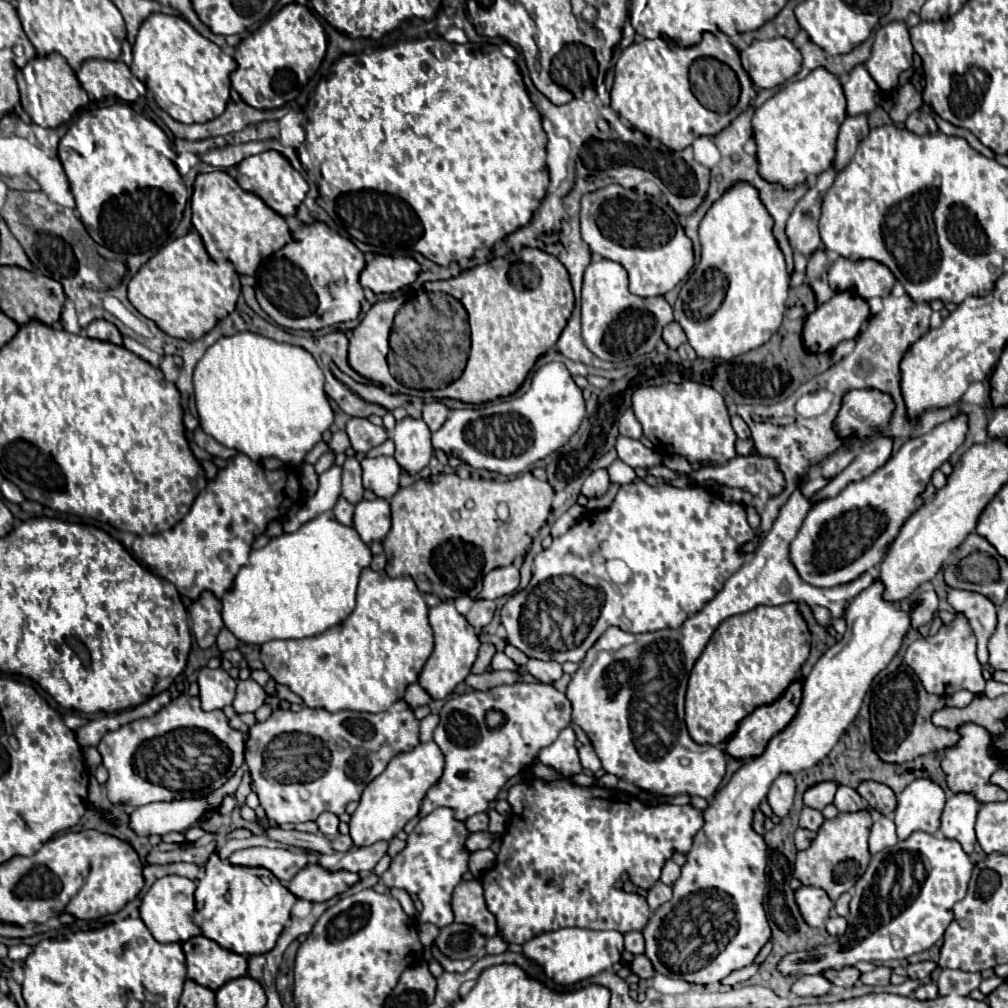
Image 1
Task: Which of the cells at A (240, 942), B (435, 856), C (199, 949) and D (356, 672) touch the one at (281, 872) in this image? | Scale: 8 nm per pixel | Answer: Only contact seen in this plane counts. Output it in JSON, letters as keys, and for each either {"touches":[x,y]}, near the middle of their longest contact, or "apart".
{"A":{"touches":[257,866]},"B":"apart","C":"apart","D":"apart"}

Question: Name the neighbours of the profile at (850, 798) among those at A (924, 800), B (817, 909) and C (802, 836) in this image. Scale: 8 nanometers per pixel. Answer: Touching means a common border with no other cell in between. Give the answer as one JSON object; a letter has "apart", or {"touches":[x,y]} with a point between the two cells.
{"A":"apart","B":"apart","C":"apart"}

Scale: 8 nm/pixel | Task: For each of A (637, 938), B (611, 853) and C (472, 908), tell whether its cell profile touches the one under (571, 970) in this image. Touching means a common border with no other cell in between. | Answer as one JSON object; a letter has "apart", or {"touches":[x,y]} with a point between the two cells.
{"A":{"touches":[623,943]},"B":{"touches":[557,929]},"C":"apart"}

